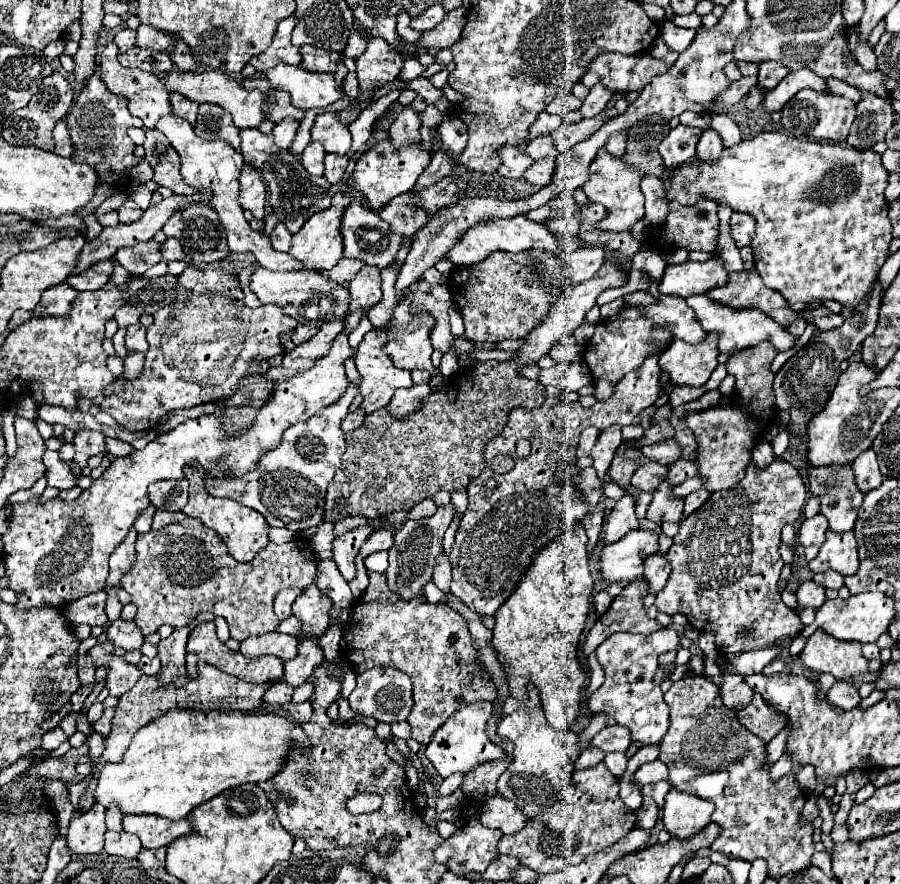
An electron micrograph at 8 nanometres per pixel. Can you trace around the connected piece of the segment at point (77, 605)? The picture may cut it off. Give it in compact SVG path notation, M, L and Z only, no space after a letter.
M101 590L63 606L61 612L73 624L89 624L89 626L105 628L109 624L105 614L105 598L107 598L105 590Z

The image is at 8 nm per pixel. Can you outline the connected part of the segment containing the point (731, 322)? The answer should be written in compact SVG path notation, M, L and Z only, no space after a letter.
M689 296L687 304L695 310L697 320L701 322L705 332L717 332L721 354L743 350L743 348L749 348L749 346L757 346L765 340L771 342L777 352L787 352L795 346L797 338L793 334L789 334L787 328L783 328L781 324L777 324L773 318L765 316L759 310L733 310L733 308L727 308L727 306L721 306L713 300L709 300L707 296Z

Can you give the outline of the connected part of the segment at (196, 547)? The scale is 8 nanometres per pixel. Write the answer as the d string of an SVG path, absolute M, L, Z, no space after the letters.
M185 518L181 524L169 524L163 530L149 530L147 534L139 534L137 538L137 560L129 572L123 574L121 588L131 594L131 602L137 604L135 624L149 636L157 632L161 624L171 624L173 628L187 626L199 612L213 612L215 616L223 616L229 624L231 638L245 640L249 636L261 636L273 632L279 624L279 618L273 612L275 596L285 588L305 590L315 582L317 576L317 556L311 550L309 542L303 538L291 540L287 544L269 542L267 548L259 550L251 562L239 562L229 552L223 540L199 518Z

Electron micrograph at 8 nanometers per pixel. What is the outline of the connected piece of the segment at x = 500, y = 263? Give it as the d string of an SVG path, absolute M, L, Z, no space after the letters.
M525 250L519 254L491 252L479 264L473 264L467 268L455 268L449 276L449 290L453 294L457 308L463 314L465 336L469 340L483 340L483 342L525 338L529 334L529 330L535 326L535 322L547 314L551 298L543 284L555 284L555 276L565 276L565 272L561 274L561 260L543 250Z

